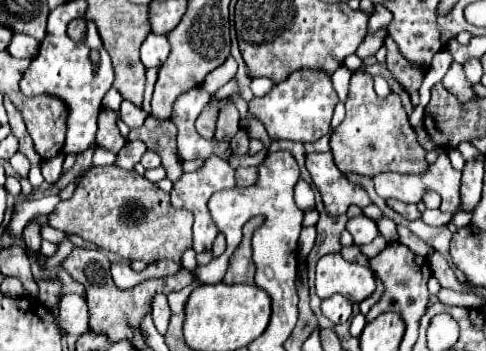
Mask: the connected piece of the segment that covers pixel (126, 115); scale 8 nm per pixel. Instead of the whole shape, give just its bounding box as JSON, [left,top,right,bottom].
[119,100,147,128]

